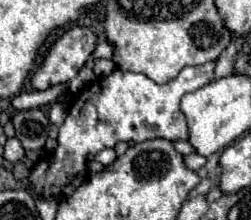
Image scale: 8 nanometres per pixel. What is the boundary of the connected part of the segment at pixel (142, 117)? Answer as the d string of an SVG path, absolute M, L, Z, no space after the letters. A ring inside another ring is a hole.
M206 62L200 66L186 66L174 82L156 84L146 74L130 72L114 68L108 76L98 78L94 84L76 94L68 118L60 126L58 146L52 152L52 160L48 166L40 166L40 162L30 170L28 182L30 188L42 198L56 198L62 202L70 196L70 172L84 170L84 158L88 154L96 154L104 148L114 148L116 142L144 142L152 138L166 140L188 140L190 132L186 126L186 118L180 110L180 98L186 92L194 92L214 80L216 62Z

